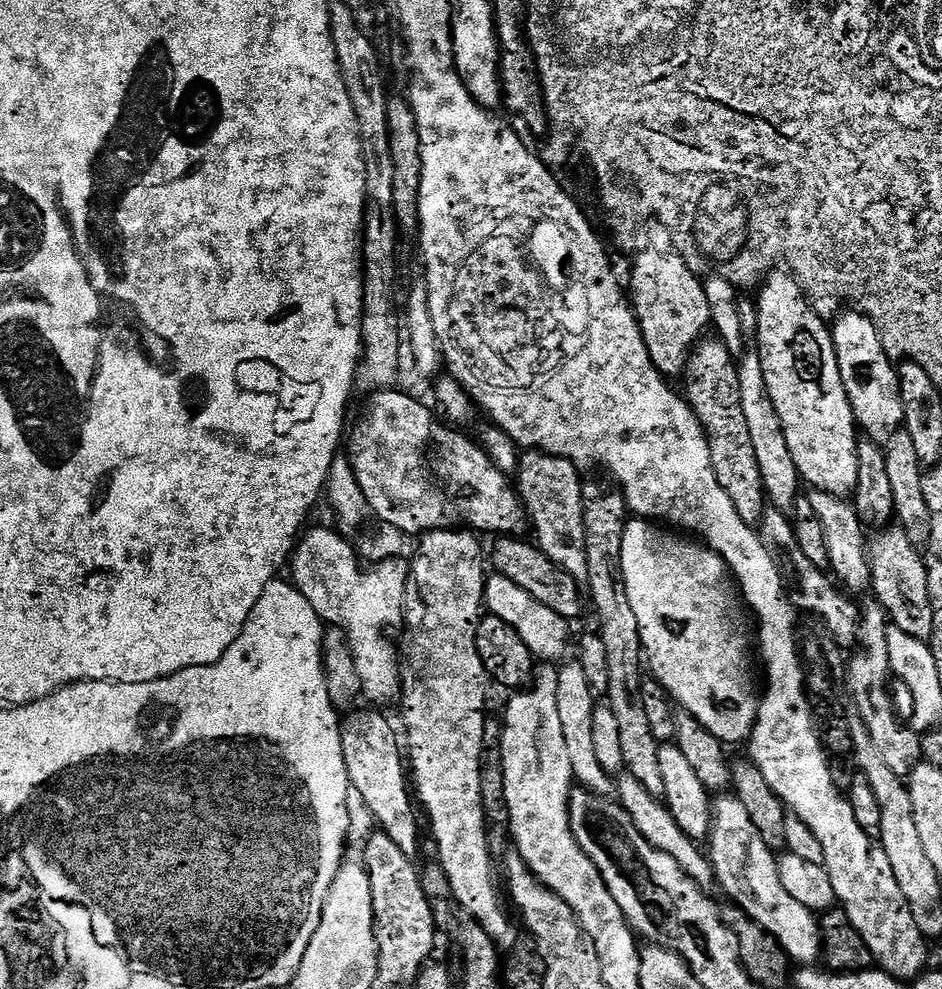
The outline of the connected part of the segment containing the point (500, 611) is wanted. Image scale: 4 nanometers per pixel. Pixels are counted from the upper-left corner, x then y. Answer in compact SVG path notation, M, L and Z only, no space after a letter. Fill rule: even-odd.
M494 574L485 581L484 588L485 609L505 626L509 626L522 638L525 646L531 651L535 659L542 662L557 662L565 656L570 642L569 621L547 609L520 586L515 586L505 576Z

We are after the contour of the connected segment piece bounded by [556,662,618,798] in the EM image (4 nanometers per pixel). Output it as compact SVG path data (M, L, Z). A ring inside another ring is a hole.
M572 662L558 671L558 718L562 721L562 735L566 737L566 751L570 753L573 781L583 791L593 792L596 796L612 798L617 795L618 788L613 777L602 768L594 751L593 723L594 712L598 701L590 696L589 683L586 682L585 671L579 662Z

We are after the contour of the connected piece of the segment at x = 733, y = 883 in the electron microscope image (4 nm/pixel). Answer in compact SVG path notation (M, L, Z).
M722 796L713 803L712 807L710 859L715 881L724 887L725 894L738 905L741 912L746 913L754 923L762 925L774 939L780 941L780 947L788 957L794 958L795 963L797 960L797 965L815 965L822 956L822 924L817 913L802 906L802 902L798 902L795 898L790 898L786 886L782 886L777 853L763 842L762 836L750 819L750 814L746 811L746 806L742 805L735 796Z

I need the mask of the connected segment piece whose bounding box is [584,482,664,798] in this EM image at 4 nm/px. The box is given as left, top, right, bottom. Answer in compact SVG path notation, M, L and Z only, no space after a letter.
M590 482L584 484L584 533L586 534L586 570L588 571L586 592L590 597L591 607L592 604L594 607L596 607L596 616L598 619L600 619L598 635L600 636L603 645L606 646L607 669L610 672L610 686L608 695L606 697L606 704L612 708L615 721L618 722L619 742L622 746L624 768L626 769L627 775L634 777L638 782L642 782L642 786L646 786L646 790L650 790L650 794L652 796L660 798L663 797L664 794L661 767L659 766L659 750L662 744L655 740L653 731L650 730L649 719L646 718L645 707L642 704L642 696L640 694L640 684L642 681L640 664L642 668L642 661L645 659L644 643L642 642L642 634L640 633L640 627L638 626L638 617L634 615L634 610L630 607L630 594L626 594L626 582L624 581L624 575L622 574L622 538L624 537L624 531L626 530L626 526L628 525L628 521L630 519L630 513L628 511L628 503L624 501L624 496L619 492L619 490L611 491L612 492L607 492L607 490L604 489L600 484L590 484Z

